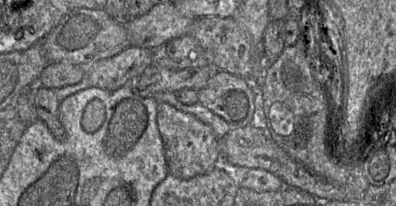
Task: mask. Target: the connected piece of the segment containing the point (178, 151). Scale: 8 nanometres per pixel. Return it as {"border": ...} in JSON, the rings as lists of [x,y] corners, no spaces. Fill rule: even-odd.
{"border":[[[158,103],[157,125],[165,150],[168,174],[187,180],[204,174],[220,159],[219,142],[211,126],[167,103]]]}

